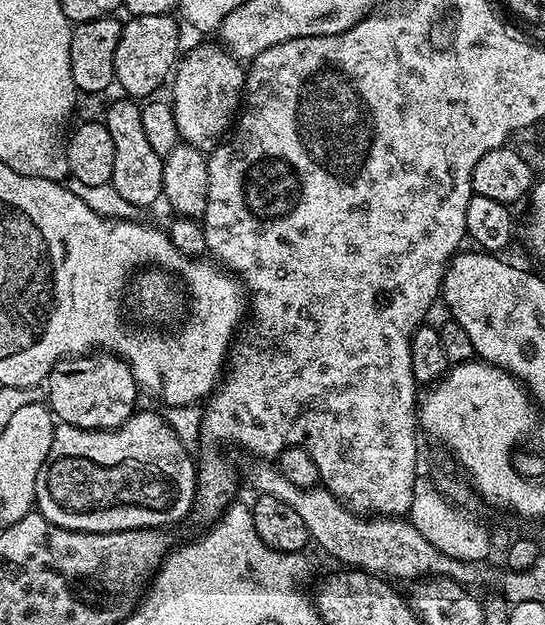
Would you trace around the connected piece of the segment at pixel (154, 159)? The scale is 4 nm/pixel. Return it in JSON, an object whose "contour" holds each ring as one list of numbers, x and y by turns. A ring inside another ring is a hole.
{"contour":[[122,99,113,101,107,108,107,116,105,115,109,135,113,137,113,178,110,184,122,198,133,203,139,210,149,207,150,204,160,203,163,195,163,157,147,141,145,130,141,127,140,105,134,99]]}

